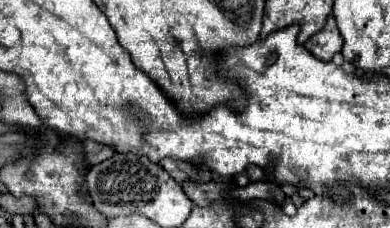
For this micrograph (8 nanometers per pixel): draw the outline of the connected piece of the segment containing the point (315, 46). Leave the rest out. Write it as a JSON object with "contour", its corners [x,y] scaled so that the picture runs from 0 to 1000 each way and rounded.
{"contour":[[[841,70],[836,114],[821,140],[810,140],[779,202],[810,254],[821,254],[821,263],[851,263],[851,246],[862,228],[872,228],[872,211],[877,211],[877,158],[872,158],[872,140],[862,123],[856,70]]]}

